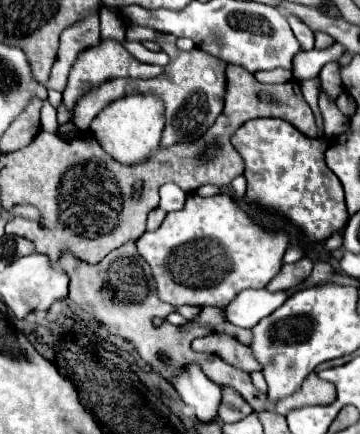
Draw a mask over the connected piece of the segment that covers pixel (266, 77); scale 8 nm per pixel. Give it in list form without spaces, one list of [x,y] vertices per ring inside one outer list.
[[[269,70],[269,72],[259,72],[257,80],[263,84],[279,84],[279,82],[289,82],[289,72],[287,70]]]

